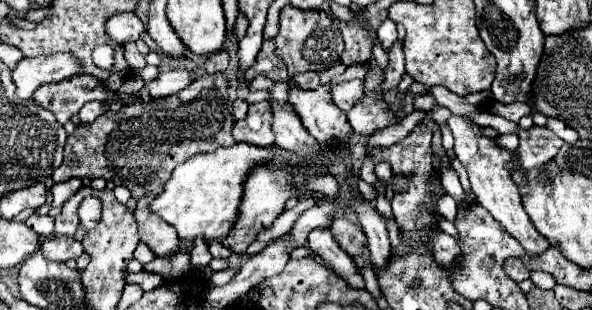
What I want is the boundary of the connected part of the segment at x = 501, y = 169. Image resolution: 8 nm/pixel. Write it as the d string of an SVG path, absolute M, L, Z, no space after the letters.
M450 115L446 125L454 135L454 141L456 141L454 153L470 175L470 185L472 185L472 191L474 191L478 203L482 207L486 207L492 213L492 217L512 237L516 237L520 241L520 245L524 247L526 253L530 253L530 255L542 253L550 243L548 243L548 239L544 239L544 235L540 235L536 231L536 227L532 227L532 223L530 223L532 219L528 219L528 213L524 211L520 187L514 183L512 171L508 167L510 161L514 159L514 151L496 145L496 137L486 137L482 133L484 129L480 125L476 125L474 121L466 121L466 117L462 117L462 115Z

